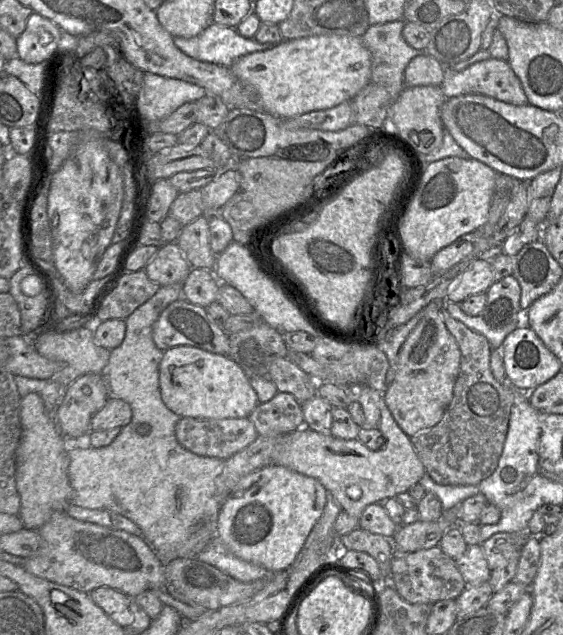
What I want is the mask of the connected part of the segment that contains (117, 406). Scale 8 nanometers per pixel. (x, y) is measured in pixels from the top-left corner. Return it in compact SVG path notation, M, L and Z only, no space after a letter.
M109 396L105 405L97 411L90 424L92 431L103 431L115 427L126 426L132 418L132 409L124 400L115 396Z

